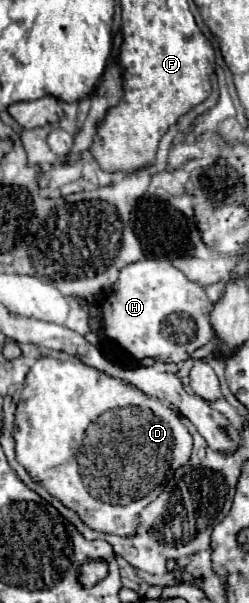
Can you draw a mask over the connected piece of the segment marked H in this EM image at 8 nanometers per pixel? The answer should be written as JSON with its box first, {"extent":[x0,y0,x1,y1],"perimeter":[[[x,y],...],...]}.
{"extent":[102,258,214,364],"perimeter":[[[148,258],[138,260],[136,264],[128,264],[120,270],[120,276],[112,290],[102,300],[102,326],[108,338],[116,340],[128,354],[136,360],[146,356],[154,358],[156,362],[170,362],[182,364],[190,358],[190,354],[212,340],[214,332],[210,326],[210,310],[212,300],[206,296],[204,286],[188,280],[168,258]]]}

